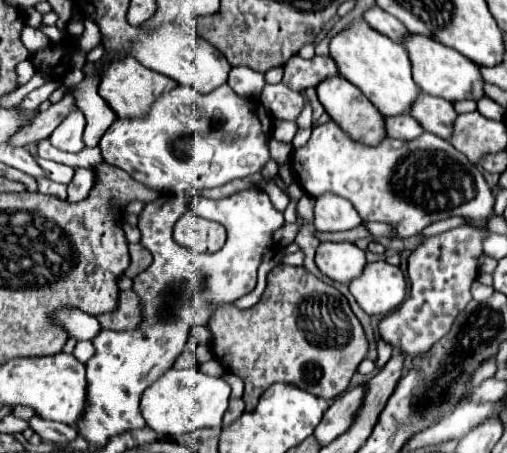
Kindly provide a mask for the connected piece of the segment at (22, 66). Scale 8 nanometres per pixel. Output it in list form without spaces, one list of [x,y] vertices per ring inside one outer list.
[[[28,59],[22,61],[22,63],[18,63],[18,69],[16,69],[16,75],[18,75],[18,87],[22,87],[24,83],[28,83],[28,81],[32,79],[34,73],[36,73],[36,71],[34,71],[34,67],[28,63]]]

